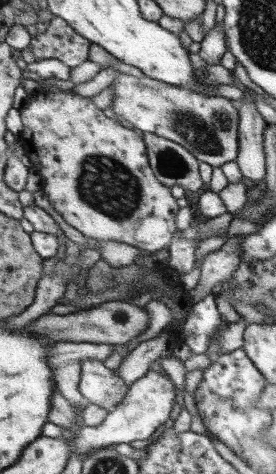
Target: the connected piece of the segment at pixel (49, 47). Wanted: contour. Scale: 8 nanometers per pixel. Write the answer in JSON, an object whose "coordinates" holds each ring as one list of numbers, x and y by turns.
{"coordinates":[[54,17,47,22,44,33,37,34,30,42,31,53,22,54,26,64,40,62,46,58,57,58,73,68,88,60,91,41,81,36,68,21]]}

